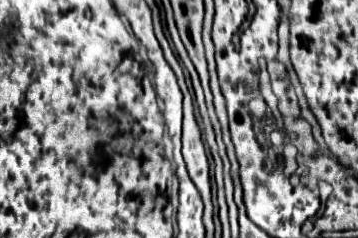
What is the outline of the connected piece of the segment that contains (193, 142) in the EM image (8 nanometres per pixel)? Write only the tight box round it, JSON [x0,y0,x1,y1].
[159,35,213,215]

